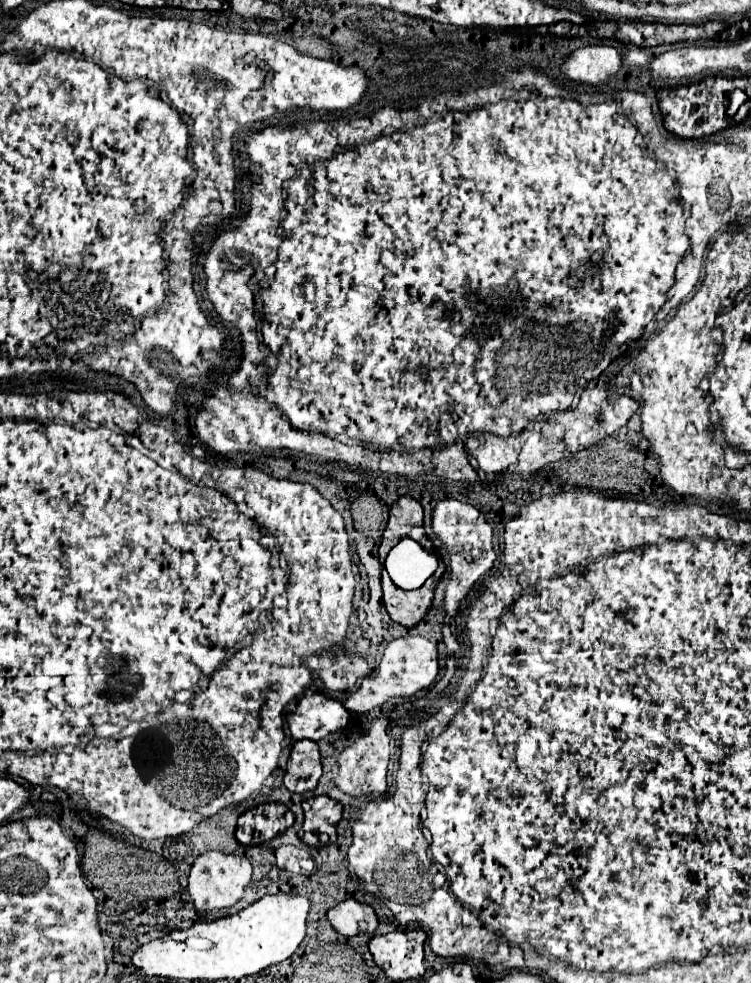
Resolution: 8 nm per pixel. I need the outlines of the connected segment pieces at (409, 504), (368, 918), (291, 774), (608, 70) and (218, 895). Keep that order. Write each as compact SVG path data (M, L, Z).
M403 496L391 506L379 554L387 554L389 546L395 546L405 536L413 538L415 542L421 542L421 546L425 546L427 550L431 548L431 542L423 528L423 508L411 496Z
M349 898L341 902L339 906L331 908L327 912L327 918L331 926L347 938L359 936L359 934L375 934L377 930L377 914L369 904L361 904L355 898Z
M299 740L291 748L285 772L285 786L289 792L311 792L321 778L319 746L311 740Z
M585 46L571 52L563 64L561 72L575 82L597 86L617 76L623 68L621 54L611 46Z
M205 852L195 858L189 874L189 894L195 902L195 908L201 912L213 912L213 910L227 910L235 906L243 898L243 890L251 882L251 862L241 856L223 854L223 852Z

